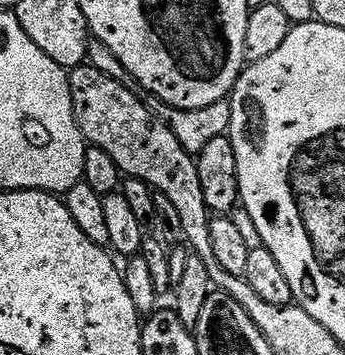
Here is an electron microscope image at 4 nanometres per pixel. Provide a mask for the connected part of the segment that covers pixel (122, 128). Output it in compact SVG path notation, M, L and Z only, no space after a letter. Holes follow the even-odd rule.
M80 66L70 69L69 72L71 106L75 110L75 119L84 137L94 147L108 152L120 173L144 180L156 193L166 195L172 208L180 212L184 241L191 243L191 248L197 255L210 257L213 216L201 190L196 161L179 146L179 141L173 138L170 127L166 123L158 124L151 117L150 110L129 89L122 88L115 80L110 80L101 69L87 67ZM163 144L167 144L169 151L175 152L175 164L171 161L170 154L163 152Z

